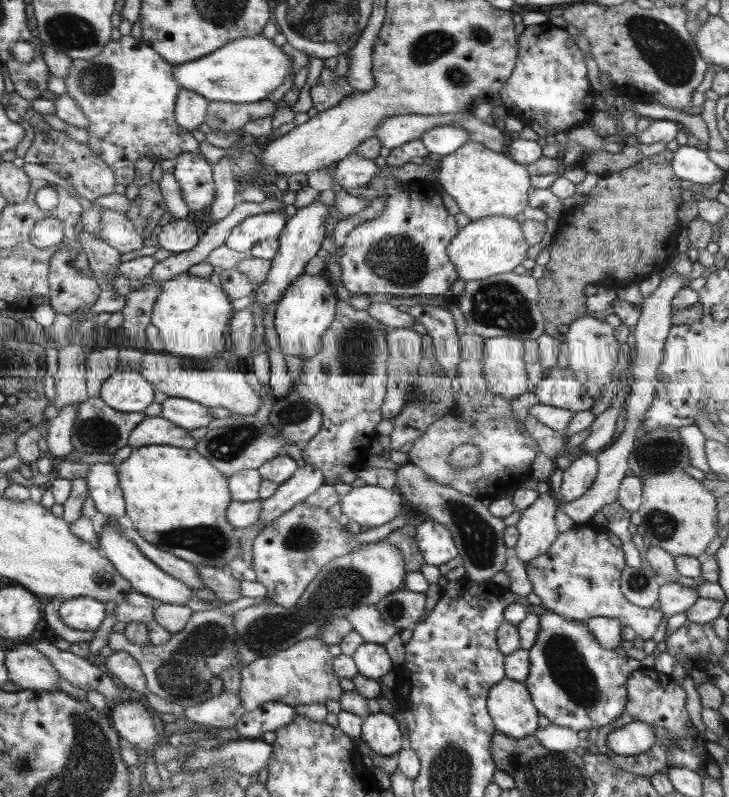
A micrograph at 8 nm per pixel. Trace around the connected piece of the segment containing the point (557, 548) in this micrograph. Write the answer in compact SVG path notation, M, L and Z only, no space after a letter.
M590 526L577 527L558 534L558 538L551 543L545 554L536 556L534 559L524 563L524 569L531 583L531 590L539 597L540 605L545 609L558 613L559 616L567 617L569 620L586 622L589 619L602 616L615 620L621 620L623 626L631 628L636 637L643 641L650 640L661 622L662 612L653 607L651 609L633 606L620 591L620 574L623 564L623 552L613 546L605 534L591 530Z

